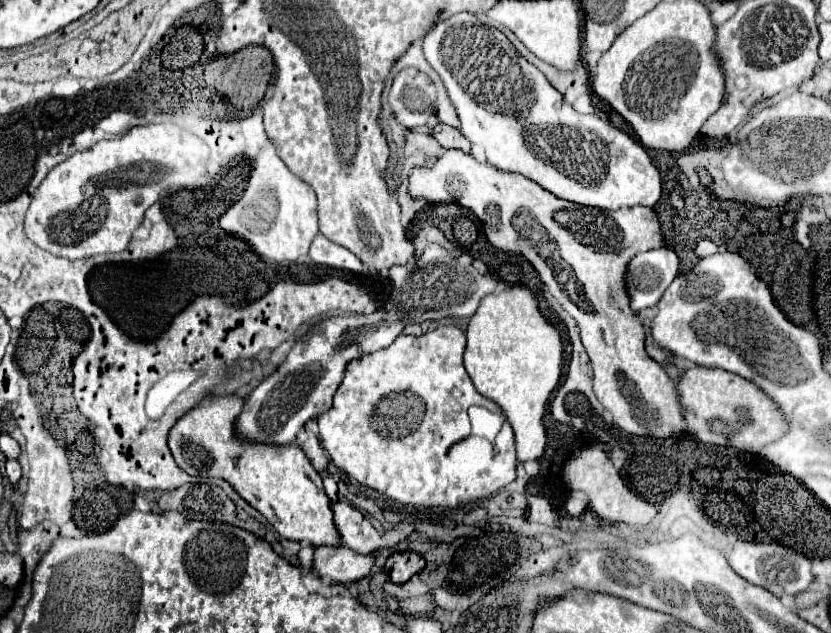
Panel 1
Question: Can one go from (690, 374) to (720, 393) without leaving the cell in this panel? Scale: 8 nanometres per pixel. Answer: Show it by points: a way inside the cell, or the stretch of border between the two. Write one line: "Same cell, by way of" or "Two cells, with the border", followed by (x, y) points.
Same cell, by way of (702, 389)

